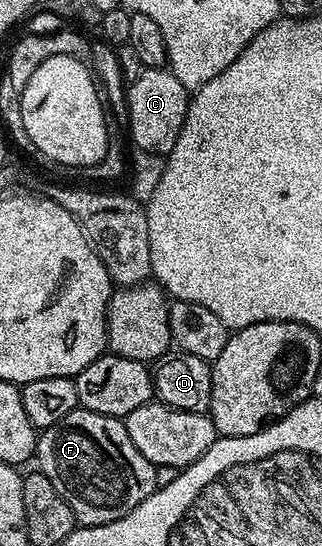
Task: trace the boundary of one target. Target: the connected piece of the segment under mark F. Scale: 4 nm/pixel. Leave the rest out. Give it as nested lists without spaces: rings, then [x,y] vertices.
[[[79,409],[45,428],[38,436],[36,467],[56,485],[56,493],[68,501],[75,520],[84,527],[124,517],[156,489],[154,464],[132,445],[125,422],[104,413]]]

